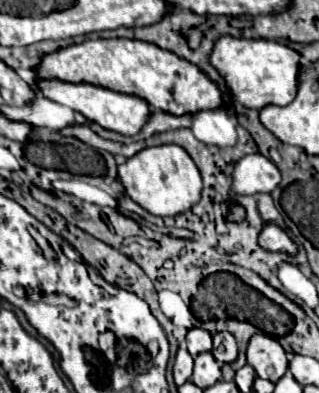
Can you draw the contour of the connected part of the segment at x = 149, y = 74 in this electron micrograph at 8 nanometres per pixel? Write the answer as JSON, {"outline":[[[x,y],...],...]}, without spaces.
{"outline":[[[98,38],[62,48],[56,54],[48,54],[48,58],[44,58],[44,62],[36,68],[36,76],[64,82],[88,82],[110,88],[114,92],[132,94],[146,100],[152,108],[174,116],[224,108],[222,90],[196,64],[142,40]]]}

